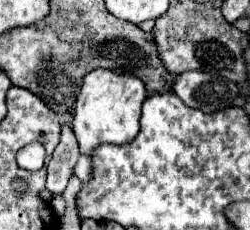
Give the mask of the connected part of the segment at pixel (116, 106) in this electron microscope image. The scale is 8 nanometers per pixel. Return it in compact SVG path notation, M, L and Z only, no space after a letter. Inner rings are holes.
M98 68L84 76L84 84L76 98L72 128L80 144L80 152L90 156L98 144L126 144L140 130L140 108L146 98L146 88L140 78L114 74Z

